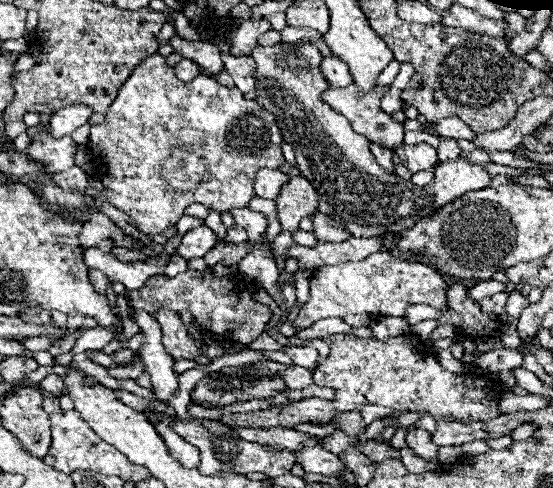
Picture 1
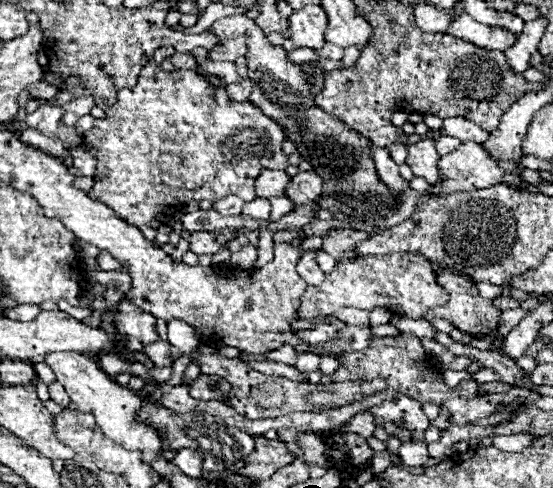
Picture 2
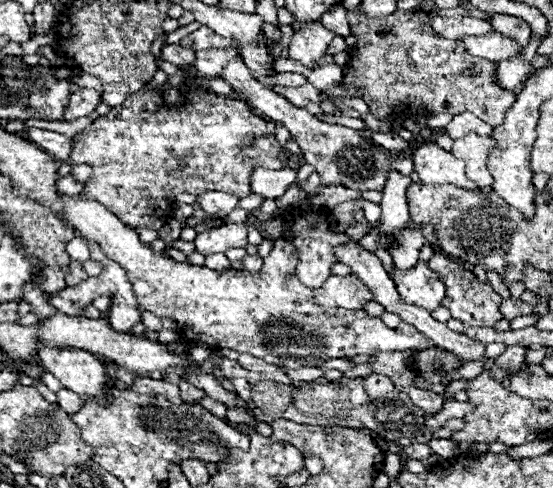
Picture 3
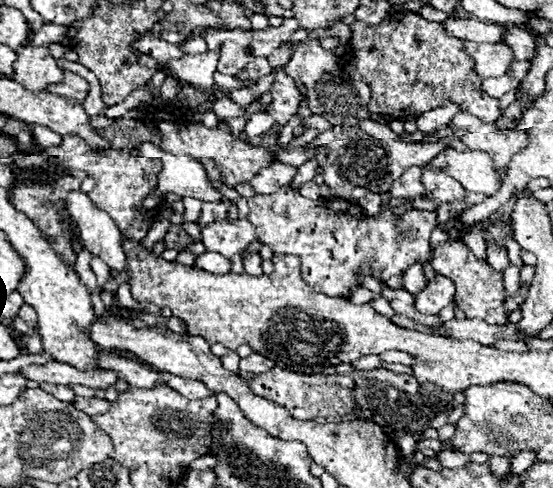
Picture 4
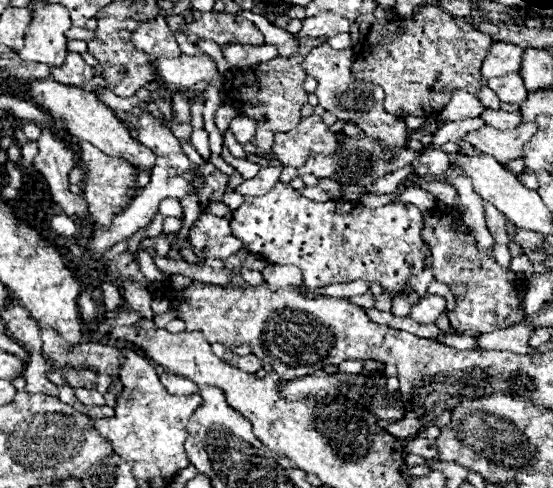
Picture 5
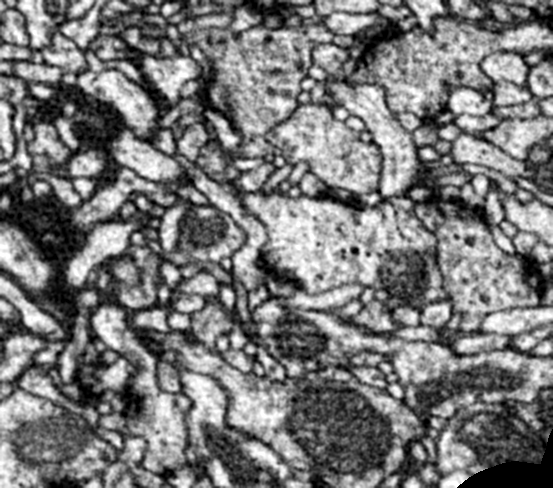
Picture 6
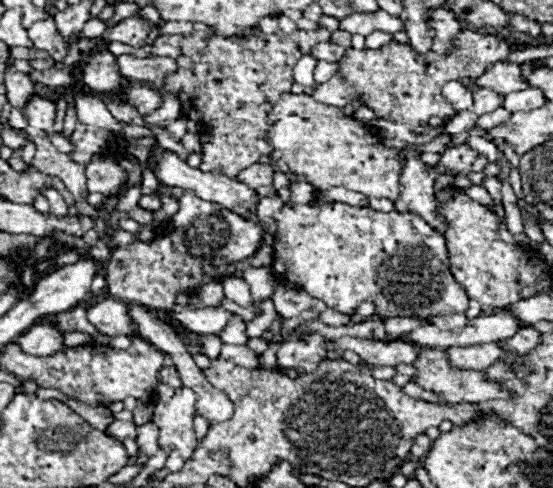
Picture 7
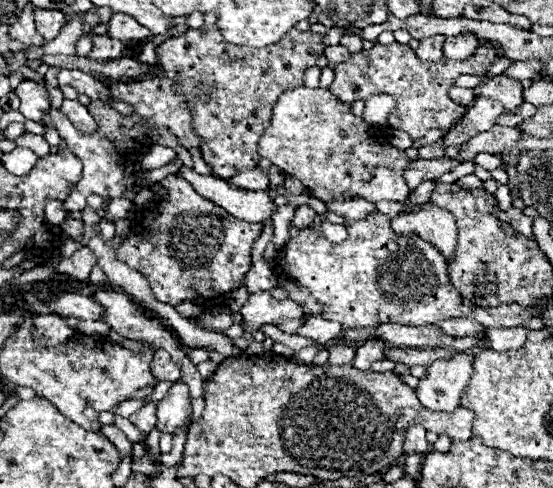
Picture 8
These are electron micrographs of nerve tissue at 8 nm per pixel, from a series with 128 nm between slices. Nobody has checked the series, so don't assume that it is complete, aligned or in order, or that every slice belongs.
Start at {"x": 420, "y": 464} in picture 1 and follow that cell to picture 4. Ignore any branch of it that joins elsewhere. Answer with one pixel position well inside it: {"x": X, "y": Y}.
{"x": 432, "y": 448}

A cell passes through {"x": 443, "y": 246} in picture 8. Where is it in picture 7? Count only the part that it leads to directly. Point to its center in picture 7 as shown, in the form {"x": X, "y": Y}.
{"x": 417, "y": 179}

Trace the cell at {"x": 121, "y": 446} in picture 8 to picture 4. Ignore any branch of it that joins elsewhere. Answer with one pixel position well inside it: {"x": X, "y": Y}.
{"x": 93, "y": 406}

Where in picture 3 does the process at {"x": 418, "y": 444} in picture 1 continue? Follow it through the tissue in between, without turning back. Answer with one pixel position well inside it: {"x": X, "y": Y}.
{"x": 372, "y": 402}

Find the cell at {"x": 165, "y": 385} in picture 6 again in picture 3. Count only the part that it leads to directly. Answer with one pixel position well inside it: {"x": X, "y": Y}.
{"x": 189, "y": 393}

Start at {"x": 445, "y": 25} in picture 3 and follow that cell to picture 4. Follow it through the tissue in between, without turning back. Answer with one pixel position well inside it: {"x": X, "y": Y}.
{"x": 476, "y": 31}

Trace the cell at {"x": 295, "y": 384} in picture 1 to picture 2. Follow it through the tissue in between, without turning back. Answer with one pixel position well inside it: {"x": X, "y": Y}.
{"x": 269, "y": 368}

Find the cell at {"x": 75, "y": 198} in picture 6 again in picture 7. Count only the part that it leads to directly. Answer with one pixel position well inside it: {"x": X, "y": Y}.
{"x": 20, "y": 187}

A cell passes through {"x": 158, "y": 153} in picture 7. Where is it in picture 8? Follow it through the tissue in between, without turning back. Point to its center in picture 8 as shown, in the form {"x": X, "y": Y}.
{"x": 258, "y": 208}

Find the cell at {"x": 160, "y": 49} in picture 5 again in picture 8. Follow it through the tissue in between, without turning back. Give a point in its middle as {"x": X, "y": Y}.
{"x": 122, "y": 27}

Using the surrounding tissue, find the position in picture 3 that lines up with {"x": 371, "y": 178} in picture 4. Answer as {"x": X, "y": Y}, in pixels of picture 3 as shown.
{"x": 363, "y": 179}

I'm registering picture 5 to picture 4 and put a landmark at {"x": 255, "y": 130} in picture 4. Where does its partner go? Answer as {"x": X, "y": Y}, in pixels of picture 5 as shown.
{"x": 263, "y": 129}

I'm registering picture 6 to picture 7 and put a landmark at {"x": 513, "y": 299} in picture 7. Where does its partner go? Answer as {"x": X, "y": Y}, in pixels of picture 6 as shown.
{"x": 507, "y": 299}

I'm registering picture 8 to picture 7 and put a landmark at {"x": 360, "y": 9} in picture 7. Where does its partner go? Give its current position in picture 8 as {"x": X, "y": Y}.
{"x": 366, "y": 9}

